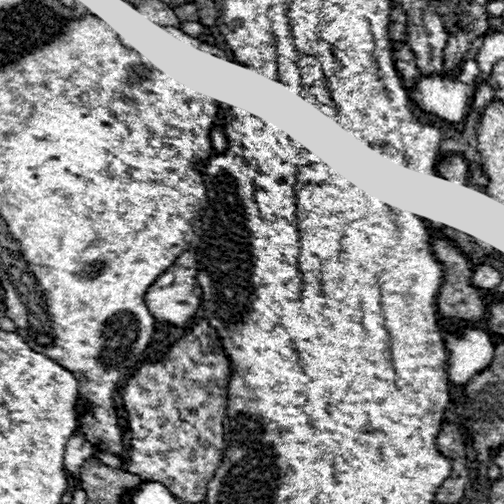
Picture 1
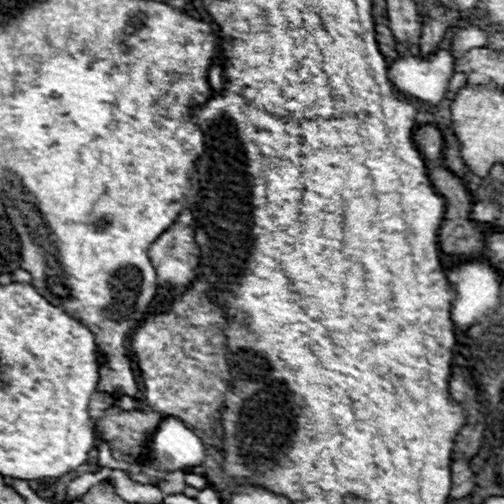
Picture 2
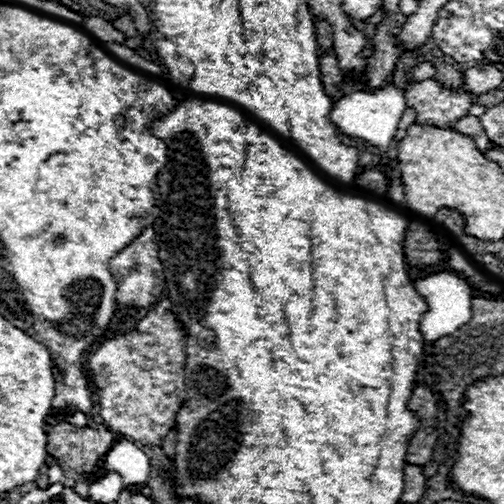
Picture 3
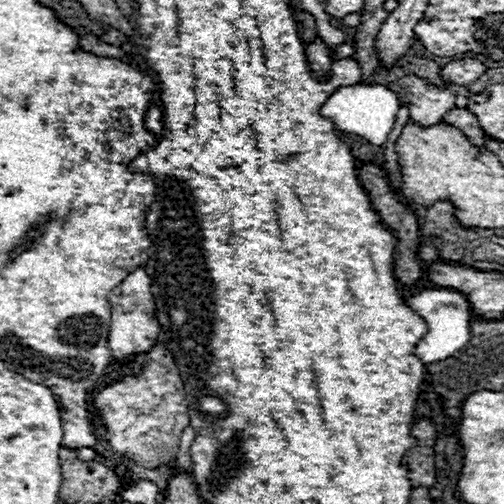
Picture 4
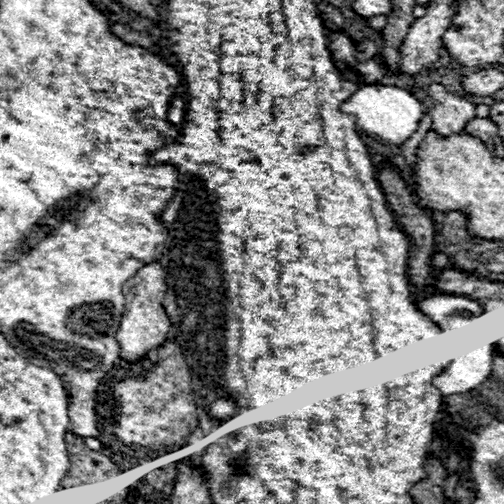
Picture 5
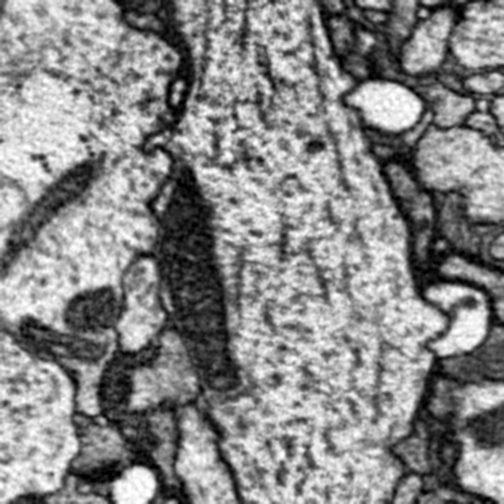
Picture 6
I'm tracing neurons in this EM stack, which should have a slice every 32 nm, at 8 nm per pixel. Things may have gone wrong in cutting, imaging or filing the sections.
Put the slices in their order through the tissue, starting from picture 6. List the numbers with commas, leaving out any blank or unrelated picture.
6, 5, 4, 3, 2, 1

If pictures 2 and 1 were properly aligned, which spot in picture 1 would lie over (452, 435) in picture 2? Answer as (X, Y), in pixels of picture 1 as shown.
(433, 487)

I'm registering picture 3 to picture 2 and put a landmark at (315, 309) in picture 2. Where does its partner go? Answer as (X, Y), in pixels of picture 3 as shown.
(283, 324)

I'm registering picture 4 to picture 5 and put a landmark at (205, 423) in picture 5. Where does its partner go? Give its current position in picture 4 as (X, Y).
(194, 420)

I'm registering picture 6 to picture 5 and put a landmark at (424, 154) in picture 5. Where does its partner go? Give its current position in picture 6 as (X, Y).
(426, 142)

